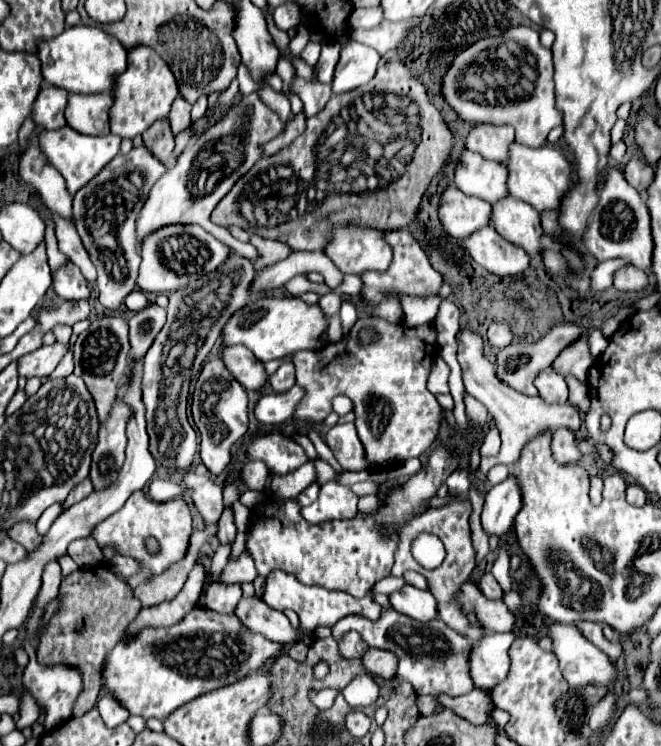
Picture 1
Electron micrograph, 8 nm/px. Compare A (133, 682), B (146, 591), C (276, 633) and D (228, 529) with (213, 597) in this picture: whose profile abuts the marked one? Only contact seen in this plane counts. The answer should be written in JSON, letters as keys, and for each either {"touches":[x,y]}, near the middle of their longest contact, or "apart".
{"A":{"touches":[218,611]},"B":"apart","C":{"touches":[239,598]},"D":"apart"}

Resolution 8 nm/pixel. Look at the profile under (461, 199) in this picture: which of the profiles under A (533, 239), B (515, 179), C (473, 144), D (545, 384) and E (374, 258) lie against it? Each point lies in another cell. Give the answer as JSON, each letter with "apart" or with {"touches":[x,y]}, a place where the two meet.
{"A":{"touches":[491,214]},"B":"apart","C":"apart","D":"apart","E":"apart"}

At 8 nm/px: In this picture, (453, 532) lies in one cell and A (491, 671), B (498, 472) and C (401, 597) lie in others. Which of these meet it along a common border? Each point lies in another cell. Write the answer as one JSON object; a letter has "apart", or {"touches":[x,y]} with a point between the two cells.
{"A":{"touches":[481,638]},"B":"apart","C":{"touches":[435,601]}}

